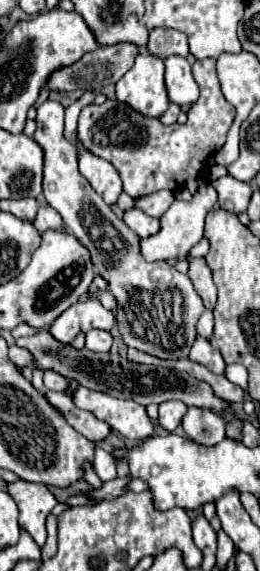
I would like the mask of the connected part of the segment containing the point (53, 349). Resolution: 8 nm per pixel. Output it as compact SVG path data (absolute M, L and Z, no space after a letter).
M40 331L32 337L20 337L20 339L16 339L16 345L28 349L34 355L34 361L36 361L34 367L36 369L42 369L42 371L50 369L50 371L56 371L60 375L68 375L70 379L76 379L82 387L88 387L94 391L104 391L104 393L118 397L118 399L132 399L132 401L142 403L142 405L178 399L178 401L186 403L188 407L200 407L200 409L216 411L226 421L226 437L230 437L234 441L242 441L244 421L232 411L232 403L218 397L212 391L210 383L200 381L200 379L196 379L184 371L140 365L140 363L132 363L120 355L108 355L106 357L106 353L94 353L88 349L80 349L80 351L68 349L66 345L56 341L48 331Z

